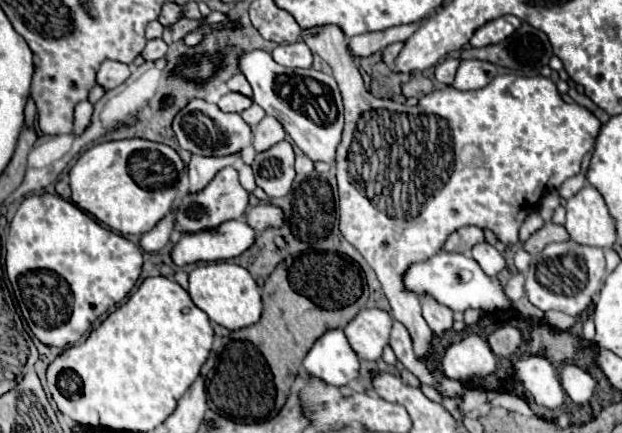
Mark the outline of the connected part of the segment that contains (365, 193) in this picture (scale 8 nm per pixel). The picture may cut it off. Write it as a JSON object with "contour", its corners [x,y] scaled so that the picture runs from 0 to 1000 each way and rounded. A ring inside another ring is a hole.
{"contour":[[[516,58],[516,62],[503,62],[503,67],[487,67],[484,81],[487,81],[487,95],[497,104],[497,113],[503,122],[510,122],[513,132],[519,132],[529,145],[529,155],[535,159],[535,178],[542,182],[542,196],[545,196],[548,224],[551,224],[551,247],[555,247],[555,298],[551,298],[551,321],[548,321],[548,330],[542,339],[542,381],[539,381],[542,386],[542,432],[545,432],[545,529],[548,529],[551,547],[603,621],[603,630],[606,630],[606,640],[609,640],[609,649],[616,658],[616,672],[619,672],[619,681],[622,681],[622,691],[629,700],[632,737],[638,737],[641,746],[648,746],[654,755],[654,764],[661,769],[670,824],[677,834],[683,834],[696,852],[699,843],[696,843],[696,829],[690,824],[690,778],[696,769],[693,769],[690,751],[683,746],[683,737],[677,732],[677,700],[674,700],[670,677],[661,677],[661,672],[651,667],[648,640],[651,640],[654,621],[664,607],[686,603],[690,594],[703,589],[709,580],[709,566],[712,566],[715,547],[722,538],[728,538],[728,529],[738,529],[738,524],[748,524],[748,520],[764,520],[764,524],[773,524],[773,529],[786,529],[815,570],[831,570],[831,561],[834,561],[834,524],[838,524],[838,515],[844,510],[844,501],[850,492],[863,487],[867,464],[873,460],[873,450],[883,446],[883,441],[899,436],[899,427],[905,418],[912,418],[915,409],[924,409],[924,404],[934,400],[937,367],[941,367],[941,358],[950,349],[950,339],[957,330],[960,298],[966,293],[966,279],[947,252],[941,252],[941,247],[934,247],[928,238],[908,238],[902,229],[902,219],[895,215],[892,192],[883,178],[871,173],[799,173],[799,178],[793,178],[793,187],[786,196],[780,196],[780,201],[773,201],[767,210],[738,210],[732,201],[703,206],[703,210],[693,210],[683,224],[677,224],[667,247],[654,247],[654,242],[629,233],[629,229],[606,229],[587,206],[584,178],[580,178],[577,155],[574,155],[574,136],[561,118],[561,90],[555,85],[555,76],[551,76],[551,67],[545,58]]]}

